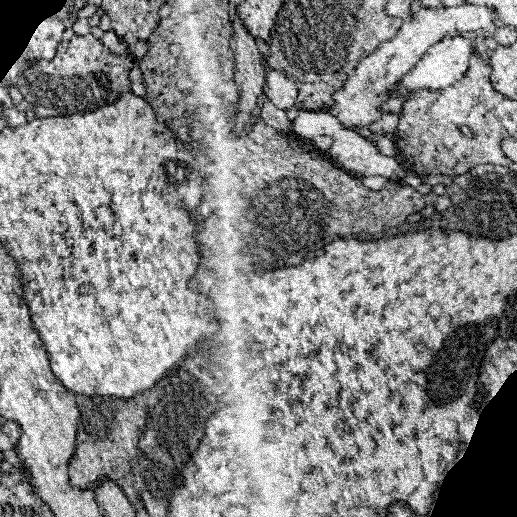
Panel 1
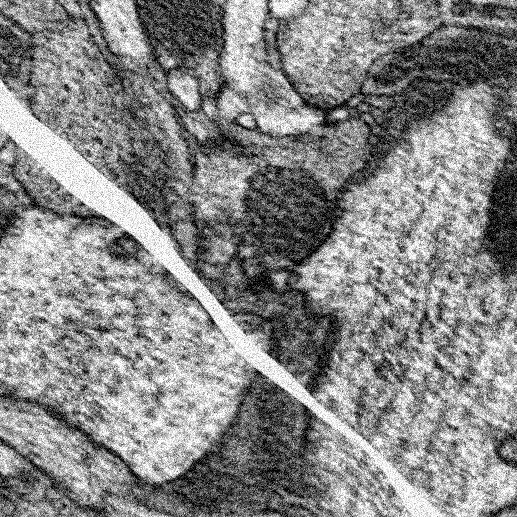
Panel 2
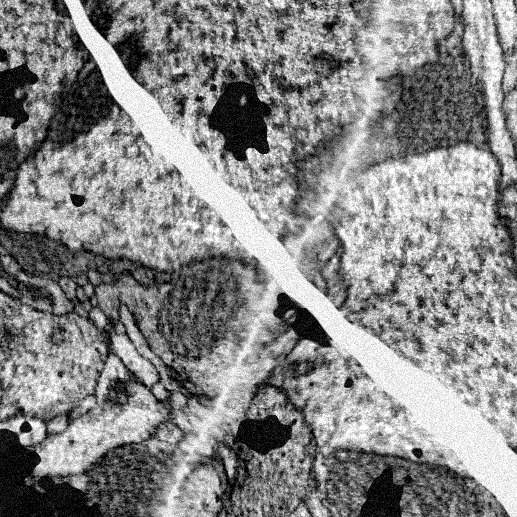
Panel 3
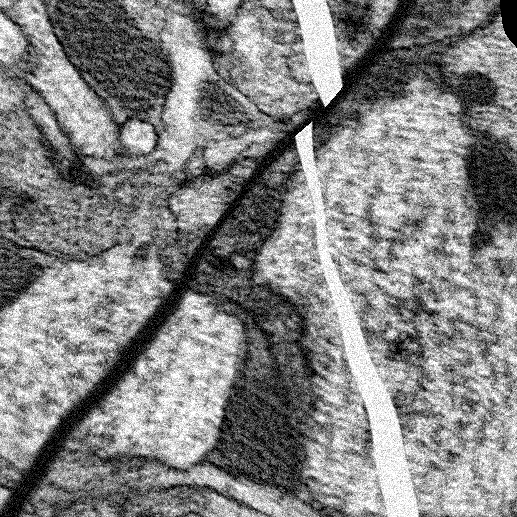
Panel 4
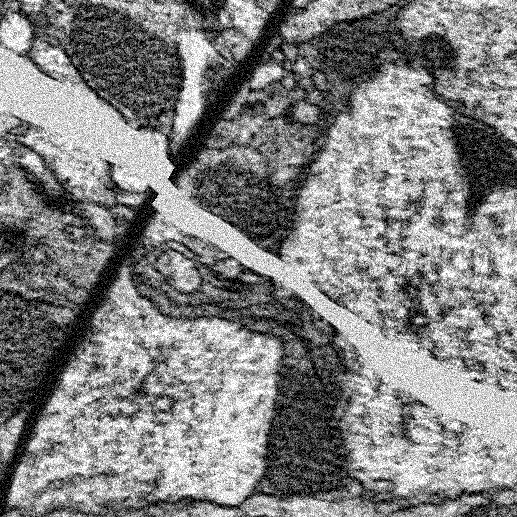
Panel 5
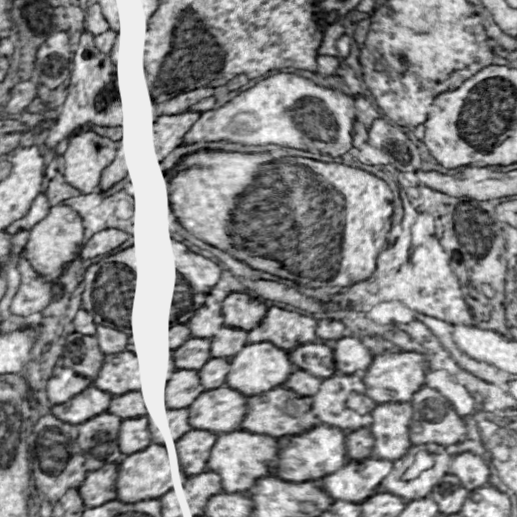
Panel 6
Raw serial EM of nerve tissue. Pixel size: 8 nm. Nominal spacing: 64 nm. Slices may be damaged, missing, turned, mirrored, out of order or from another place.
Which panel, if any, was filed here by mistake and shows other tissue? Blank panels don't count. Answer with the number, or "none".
6

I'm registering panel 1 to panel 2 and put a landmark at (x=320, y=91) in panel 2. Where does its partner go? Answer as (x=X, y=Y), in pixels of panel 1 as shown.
(x=416, y=155)

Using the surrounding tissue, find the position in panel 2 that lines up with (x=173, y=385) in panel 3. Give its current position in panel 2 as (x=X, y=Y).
(x=244, y=138)

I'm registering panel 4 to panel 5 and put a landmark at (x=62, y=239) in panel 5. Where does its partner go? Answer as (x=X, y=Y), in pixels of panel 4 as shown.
(x=70, y=208)

